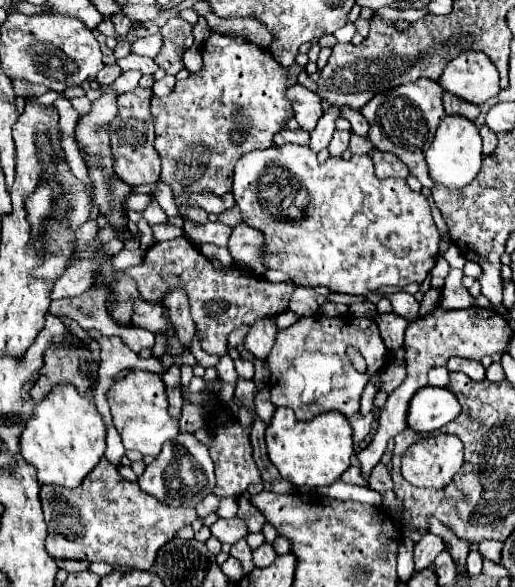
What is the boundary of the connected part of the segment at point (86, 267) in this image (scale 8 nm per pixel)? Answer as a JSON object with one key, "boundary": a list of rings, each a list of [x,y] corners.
{"boundary":[[[83,260],[77,266],[69,266],[63,276],[59,276],[51,288],[51,300],[55,298],[73,298],[83,294],[93,284],[93,274],[99,266],[99,260]]]}

